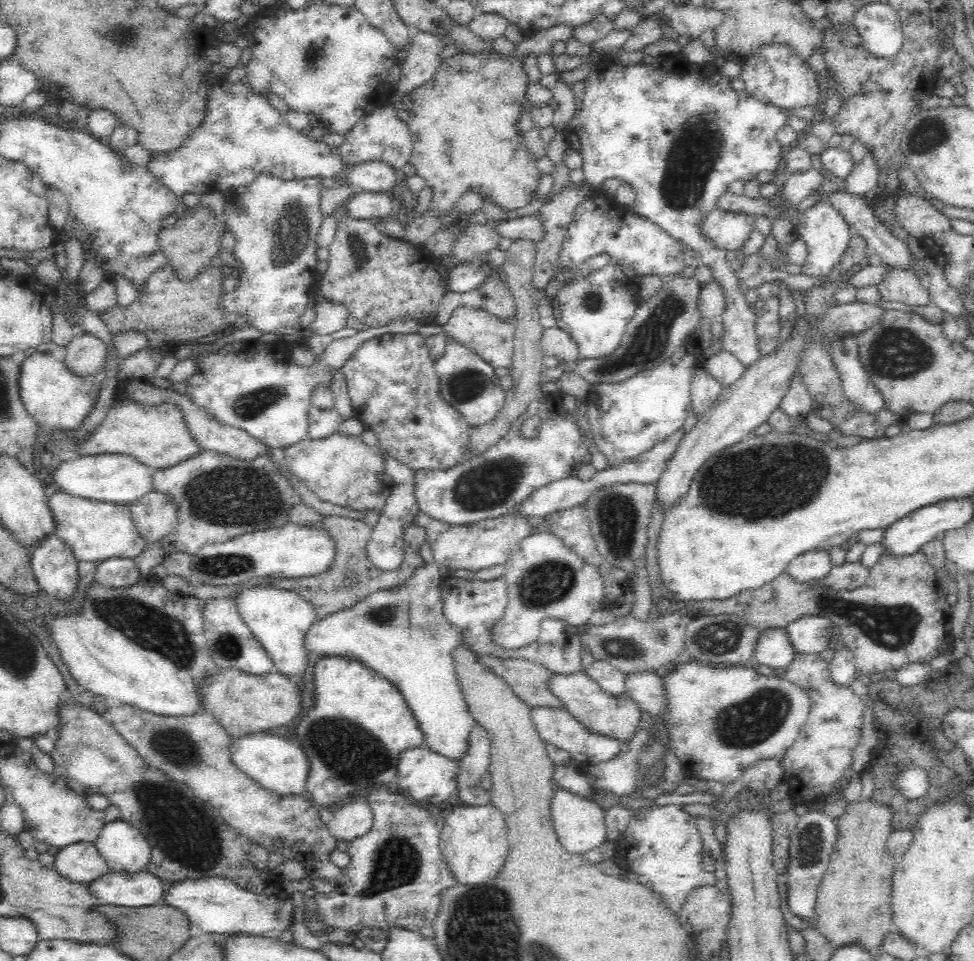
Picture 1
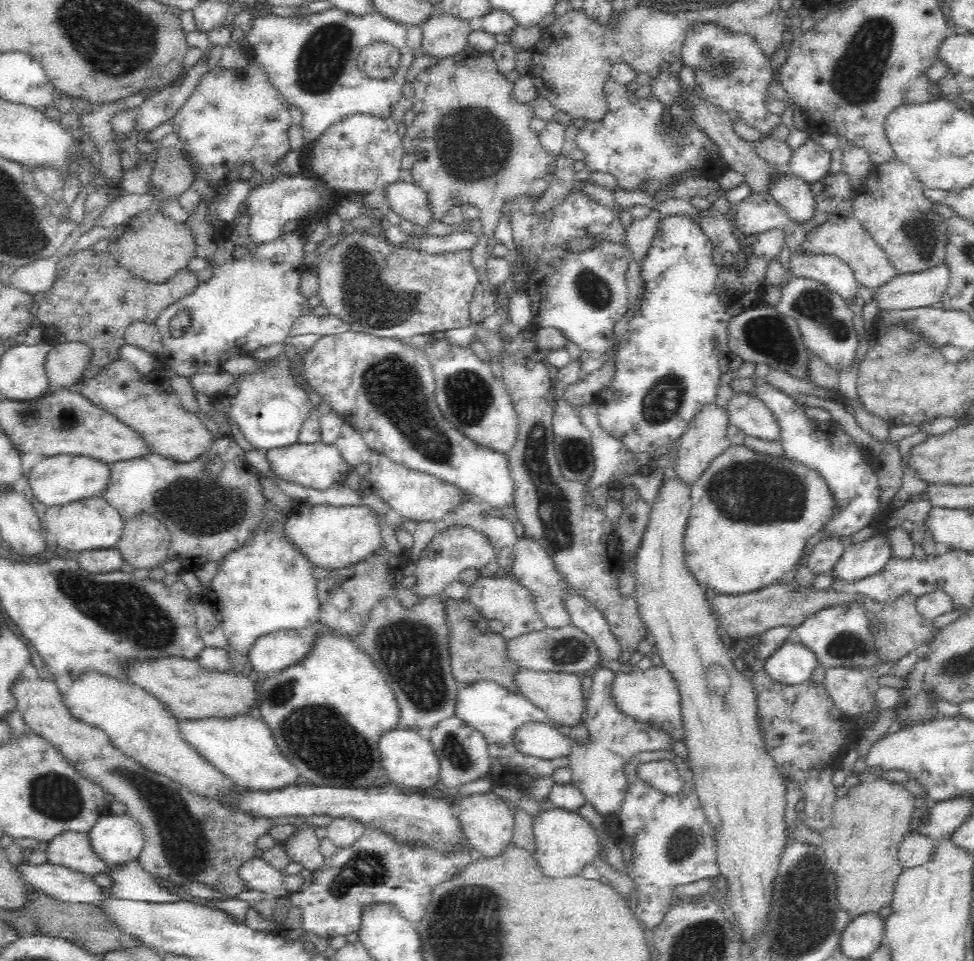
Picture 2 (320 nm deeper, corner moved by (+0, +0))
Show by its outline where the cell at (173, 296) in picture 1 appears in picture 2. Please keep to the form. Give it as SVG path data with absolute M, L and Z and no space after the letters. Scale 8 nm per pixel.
M89 247L86 250L74 251L58 261L54 287L48 294L38 297L35 313L38 324L43 327L44 342L84 341L92 345L92 362L88 364L82 376L88 378L100 374L106 366L112 365L112 362L119 359L120 350L125 344L124 335L130 325L134 322L155 324L159 314L167 306L192 294L198 286L198 276L192 270L180 270L164 283L149 282L139 278L129 268L120 266L108 251L94 253Z

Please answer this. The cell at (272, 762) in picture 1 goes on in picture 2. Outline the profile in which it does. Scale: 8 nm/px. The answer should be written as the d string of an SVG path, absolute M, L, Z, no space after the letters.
M236 716L230 720L206 718L206 720L181 720L180 731L184 739L211 765L218 767L239 787L270 792L292 786L298 781L298 769L280 751L272 732L264 720L248 716Z

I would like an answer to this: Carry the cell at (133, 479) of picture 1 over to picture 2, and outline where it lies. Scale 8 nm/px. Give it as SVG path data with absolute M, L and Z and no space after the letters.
M56 455L44 457L30 468L28 482L33 495L40 504L49 507L62 506L84 498L100 496L108 488L110 476L112 476L111 463L102 462L100 459L92 457Z

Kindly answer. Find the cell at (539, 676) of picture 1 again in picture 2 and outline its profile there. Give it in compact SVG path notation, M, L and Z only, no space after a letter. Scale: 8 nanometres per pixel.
M448 600L446 608L450 631L453 632L450 642L450 666L457 683L470 685L491 681L506 688L510 693L520 693L521 687L517 686L516 680L522 668L511 658L508 642L500 633L491 632L489 622L482 619L480 613L469 602Z

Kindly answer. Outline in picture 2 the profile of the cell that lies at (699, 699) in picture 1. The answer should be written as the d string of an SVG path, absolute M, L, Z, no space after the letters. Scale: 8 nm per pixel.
M664 663L660 666L652 665L648 670L636 668L635 671L627 674L618 672L613 685L613 695L620 711L640 722L660 726L673 740L684 741L686 731L684 731L684 721L682 721L679 681Z

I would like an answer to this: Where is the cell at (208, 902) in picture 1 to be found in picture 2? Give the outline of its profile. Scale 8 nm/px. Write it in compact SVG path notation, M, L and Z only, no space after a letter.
M138 859L126 862L122 866L112 867L110 878L112 878L111 891L116 899L153 902L154 904L184 901L182 896L160 885L156 877L139 865Z

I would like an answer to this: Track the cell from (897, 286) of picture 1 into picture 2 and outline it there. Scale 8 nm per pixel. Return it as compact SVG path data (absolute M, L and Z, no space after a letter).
M850 185L850 196L841 204L836 206L833 219L824 222L818 230L812 230L806 234L801 244L802 252L814 254L826 254L837 256L855 273L857 282L874 292L882 284L887 284L892 277L898 275L894 266L890 264L885 252L878 246L878 243L870 236L870 233L856 221L853 214L853 207L856 204L857 196L854 194L855 186Z

